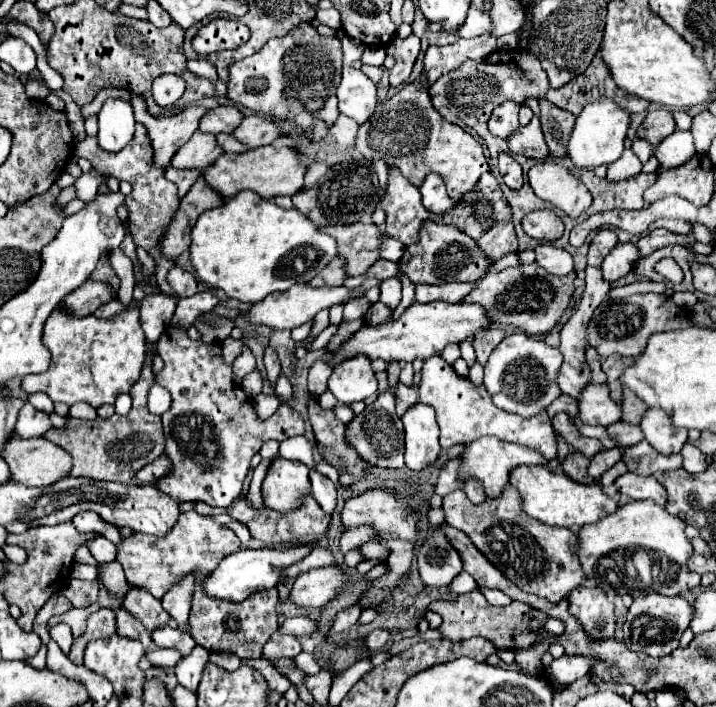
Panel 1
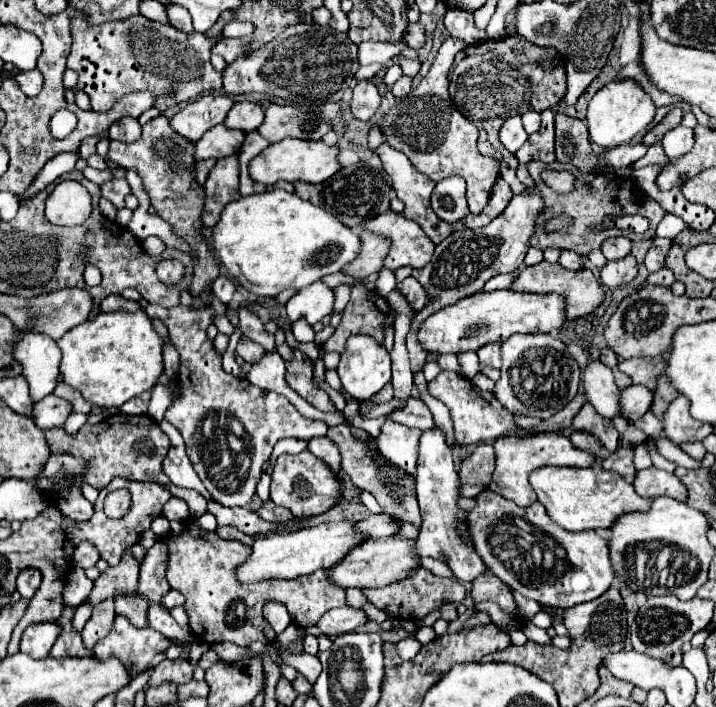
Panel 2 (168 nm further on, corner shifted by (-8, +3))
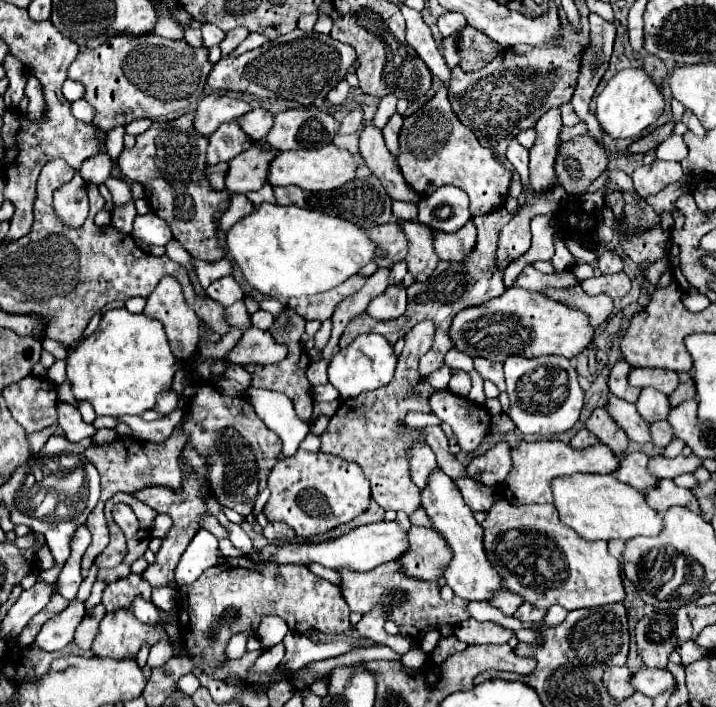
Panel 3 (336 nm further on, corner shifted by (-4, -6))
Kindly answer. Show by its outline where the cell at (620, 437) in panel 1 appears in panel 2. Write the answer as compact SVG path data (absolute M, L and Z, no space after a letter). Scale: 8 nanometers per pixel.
M648 412L636 422L636 428L640 428L648 438L658 438L664 430L664 424L660 418L656 418L652 412Z

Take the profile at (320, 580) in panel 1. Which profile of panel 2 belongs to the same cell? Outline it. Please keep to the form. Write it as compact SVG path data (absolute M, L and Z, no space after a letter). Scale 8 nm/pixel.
M398 536L378 538L378 540L372 538L372 540L364 542L364 546L358 546L352 554L348 554L348 558L344 558L344 562L330 568L328 574L332 574L332 580L342 588L350 588L350 586L382 588L396 580L408 578L412 574L412 570L416 570L420 566L420 558L414 552L414 546L416 546L414 540L398 538Z

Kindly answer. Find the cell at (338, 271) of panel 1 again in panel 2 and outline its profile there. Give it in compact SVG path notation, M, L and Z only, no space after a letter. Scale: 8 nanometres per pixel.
M362 230L360 238L362 238L364 246L362 246L358 258L354 262L350 262L348 266L344 266L342 272L364 280L370 274L382 270L384 258L388 256L388 250L390 250L392 242L390 242L390 238L374 234L374 232L368 232L368 230Z

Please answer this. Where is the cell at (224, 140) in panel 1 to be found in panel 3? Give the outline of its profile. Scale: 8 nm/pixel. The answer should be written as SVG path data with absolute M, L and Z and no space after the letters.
M234 195L234 197L230 199L228 211L224 213L224 217L222 217L222 221L220 221L220 229L222 229L222 231L228 231L238 219L246 217L246 215L252 213L252 211L254 211L254 205L248 201L246 195Z

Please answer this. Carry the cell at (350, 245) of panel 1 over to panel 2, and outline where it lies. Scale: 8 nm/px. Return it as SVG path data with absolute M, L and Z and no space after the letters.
M392 210L380 214L380 218L372 218L372 222L364 224L364 228L392 238L392 250L384 260L384 268L424 268L434 254L434 244L426 238L424 230L414 220Z

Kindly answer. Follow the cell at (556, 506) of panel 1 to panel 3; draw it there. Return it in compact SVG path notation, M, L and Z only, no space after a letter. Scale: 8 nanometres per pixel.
M568 475L556 477L552 483L554 507L560 515L560 523L572 527L582 539L622 539L628 541L636 535L658 535L662 529L662 519L658 511L650 509L644 495L626 483L618 481L614 475Z

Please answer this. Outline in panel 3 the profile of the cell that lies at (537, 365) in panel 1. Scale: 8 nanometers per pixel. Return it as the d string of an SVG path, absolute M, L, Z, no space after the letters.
M510 355L504 361L506 393L510 399L508 417L516 423L524 435L552 435L568 431L582 409L582 389L578 385L576 369L570 359L562 355L542 355L540 359L524 359L522 355Z

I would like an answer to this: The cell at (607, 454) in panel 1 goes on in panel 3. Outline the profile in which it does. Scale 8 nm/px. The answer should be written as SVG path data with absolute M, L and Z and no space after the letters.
M630 453L630 455L622 457L618 469L612 475L616 479L628 483L630 487L634 487L638 491L644 491L644 489L652 487L658 481L656 477L652 477L646 471L646 463L648 463L648 457L644 453Z

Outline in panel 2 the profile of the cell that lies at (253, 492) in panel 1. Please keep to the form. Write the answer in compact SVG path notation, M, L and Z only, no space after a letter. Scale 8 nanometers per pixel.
M268 500L260 508L260 518L264 518L266 522L288 522L288 520L294 520L294 514L284 508L276 508L276 504Z

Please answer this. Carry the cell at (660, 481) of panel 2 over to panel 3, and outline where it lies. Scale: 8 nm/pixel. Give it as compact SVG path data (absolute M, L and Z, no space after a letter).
M658 479L658 483L654 487L644 491L644 499L656 511L666 511L672 505L682 505L696 513L700 511L698 501L692 495L692 491L678 487L672 479Z

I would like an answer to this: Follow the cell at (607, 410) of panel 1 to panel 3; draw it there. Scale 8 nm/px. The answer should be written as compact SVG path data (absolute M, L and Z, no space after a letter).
M652 387L648 389L642 389L640 391L640 397L636 401L636 411L640 413L640 417L646 421L646 423L654 423L654 421L660 421L660 419L666 419L668 411L670 411L670 405L668 405L668 397Z

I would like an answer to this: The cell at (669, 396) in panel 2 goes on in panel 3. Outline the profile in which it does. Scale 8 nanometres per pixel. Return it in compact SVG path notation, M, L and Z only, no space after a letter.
M680 373L680 387L672 395L668 395L670 407L676 407L680 401L686 401L686 399L694 397L694 385L692 385L690 379L692 377L688 373Z

